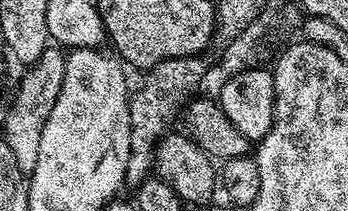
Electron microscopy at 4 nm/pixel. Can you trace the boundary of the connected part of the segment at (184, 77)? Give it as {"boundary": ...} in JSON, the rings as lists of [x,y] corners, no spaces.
{"boundary":[[[190,56],[188,58],[169,58],[168,61],[162,61],[160,64],[149,68],[145,72],[145,79],[138,90],[136,88],[129,96],[129,117],[130,117],[130,155],[125,173],[125,184],[131,185],[136,189],[143,182],[153,168],[153,154],[155,146],[162,136],[173,126],[172,121],[175,119],[178,111],[183,110],[187,101],[197,92],[199,82],[204,75],[208,63],[203,56]]]}

